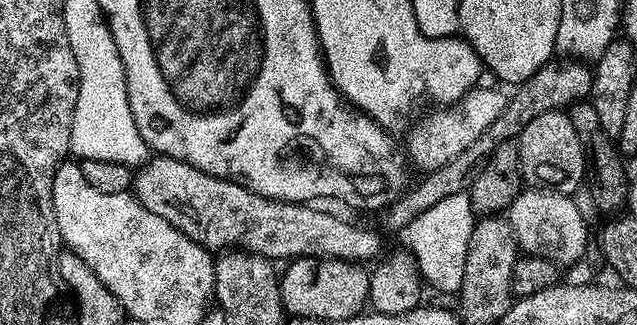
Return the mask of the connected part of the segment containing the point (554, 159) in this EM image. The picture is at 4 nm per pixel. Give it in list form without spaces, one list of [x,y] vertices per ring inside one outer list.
[[[567,111],[538,114],[534,122],[526,122],[518,137],[518,147],[520,175],[529,185],[550,188],[553,192],[561,192],[563,196],[572,196],[581,191],[585,183],[583,146],[582,142],[578,142],[578,133]]]

